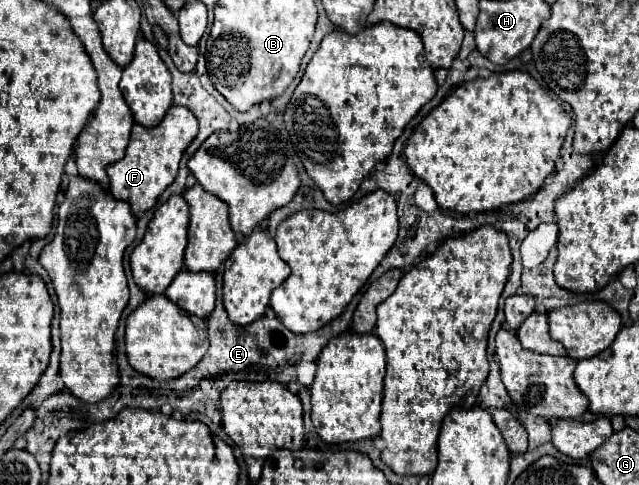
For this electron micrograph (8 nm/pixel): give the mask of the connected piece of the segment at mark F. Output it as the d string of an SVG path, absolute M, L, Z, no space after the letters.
M173 105L157 127L147 129L141 125L133 125L125 157L107 167L111 195L117 197L119 201L127 201L135 215L149 211L157 203L159 195L173 183L181 155L195 139L195 135L197 135L195 115L187 107L179 105Z

